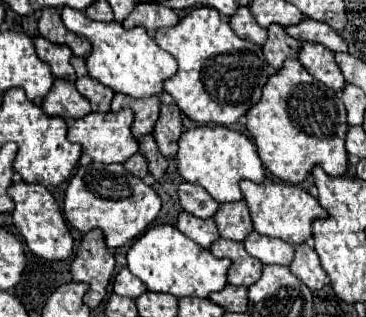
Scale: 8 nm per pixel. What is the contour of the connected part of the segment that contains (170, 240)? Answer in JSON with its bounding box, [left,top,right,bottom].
[128,225,230,297]

